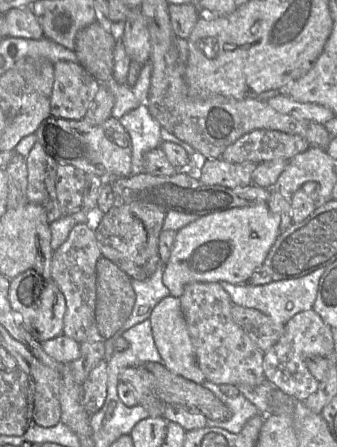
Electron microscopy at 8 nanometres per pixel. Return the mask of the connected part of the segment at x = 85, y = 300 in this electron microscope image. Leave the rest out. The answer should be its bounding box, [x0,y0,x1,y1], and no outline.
[51,223,102,344]

